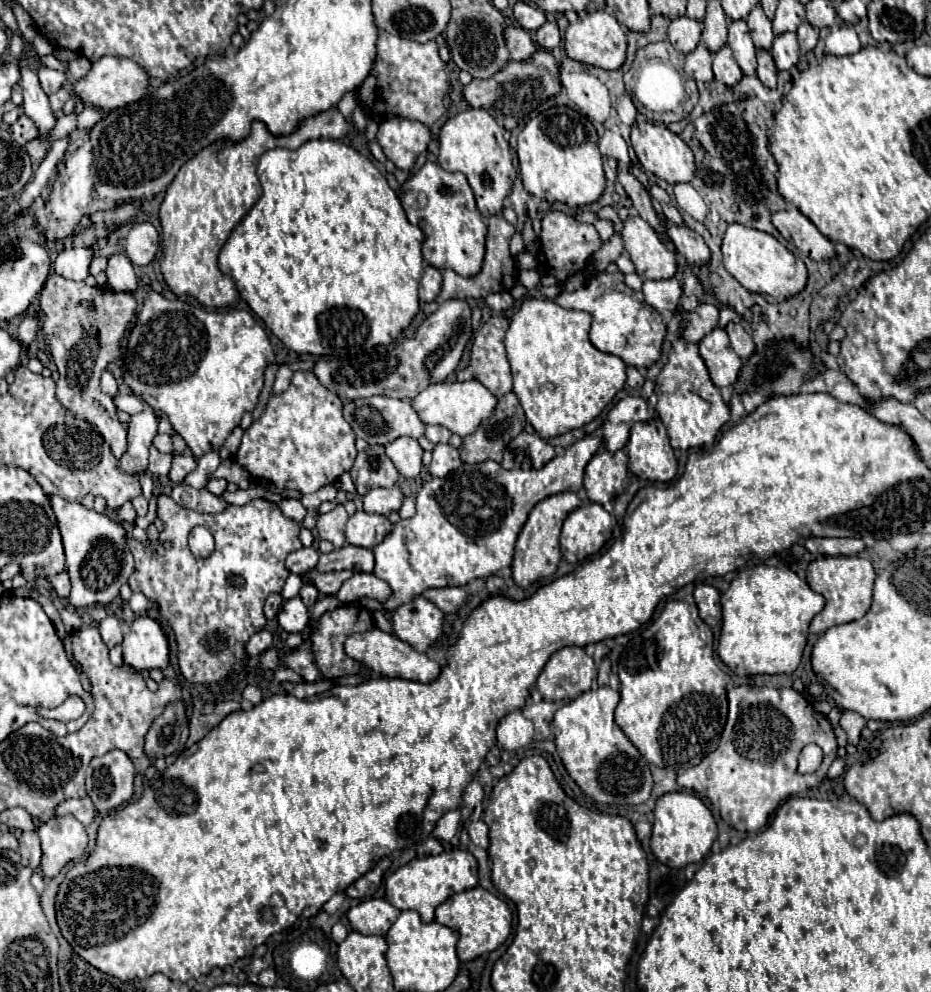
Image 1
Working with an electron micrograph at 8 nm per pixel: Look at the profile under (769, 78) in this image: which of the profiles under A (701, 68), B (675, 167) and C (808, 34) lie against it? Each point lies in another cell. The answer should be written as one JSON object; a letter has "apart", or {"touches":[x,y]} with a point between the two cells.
{"A":"apart","B":"apart","C":"apart"}

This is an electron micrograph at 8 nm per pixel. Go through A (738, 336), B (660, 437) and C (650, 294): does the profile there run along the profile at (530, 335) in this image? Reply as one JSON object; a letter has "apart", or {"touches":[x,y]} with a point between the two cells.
{"A":"apart","B":"apart","C":"apart"}

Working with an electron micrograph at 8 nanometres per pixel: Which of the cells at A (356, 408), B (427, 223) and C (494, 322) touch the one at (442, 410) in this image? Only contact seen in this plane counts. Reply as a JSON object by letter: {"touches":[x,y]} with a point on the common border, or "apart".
{"A":{"touches":[418,414]},"B":"apart","C":{"touches":[479,382]}}

